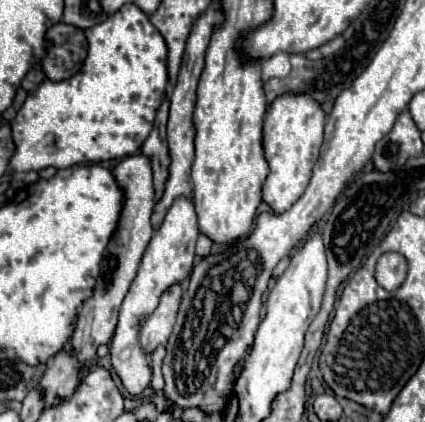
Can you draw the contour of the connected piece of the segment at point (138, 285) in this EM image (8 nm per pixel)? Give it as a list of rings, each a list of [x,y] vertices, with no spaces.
[[[179,197],[171,209],[167,211],[161,227],[153,233],[145,257],[141,259],[139,271],[121,303],[119,309],[119,323],[115,329],[115,335],[109,345],[109,355],[111,355],[111,367],[119,375],[123,387],[129,391],[131,397],[139,397],[147,385],[151,383],[151,361],[149,355],[141,349],[139,345],[139,329],[143,319],[147,319],[153,309],[159,305],[159,297],[165,289],[169,289],[173,283],[181,283],[189,277],[195,261],[195,241],[199,237],[199,225],[197,225],[197,215],[193,209],[193,201]]]

